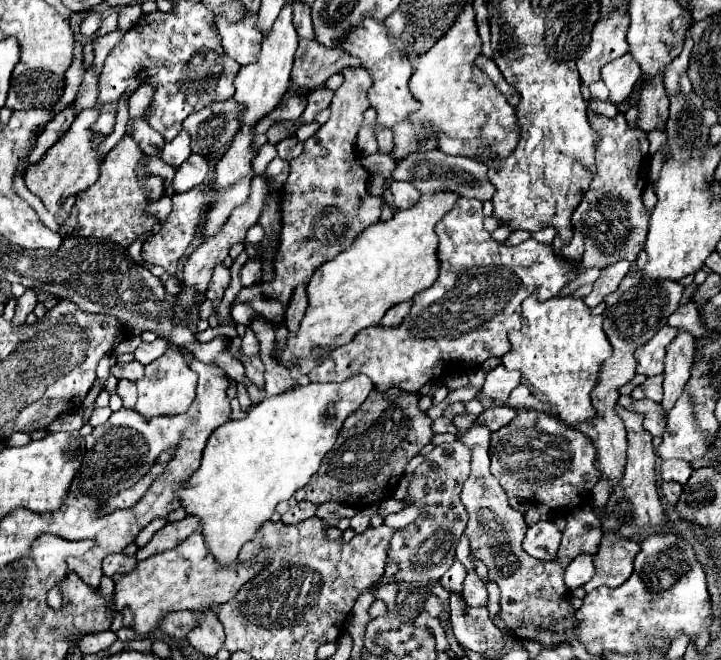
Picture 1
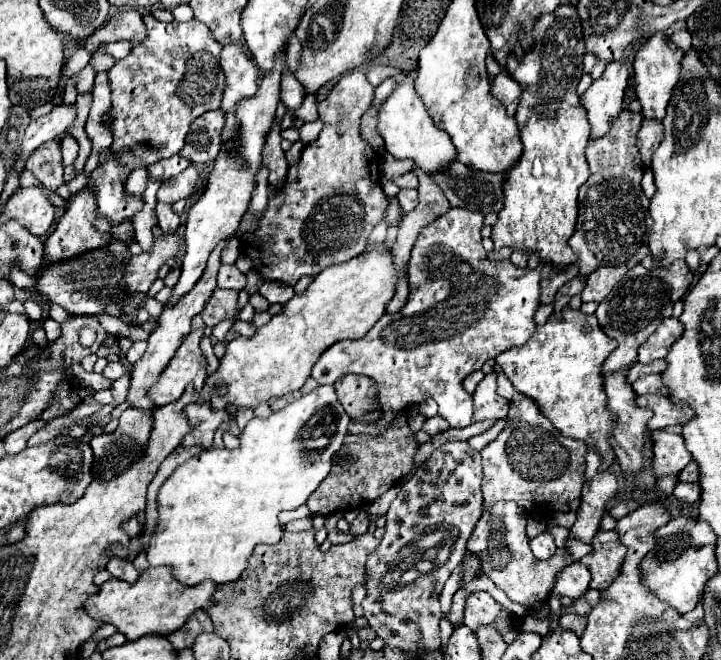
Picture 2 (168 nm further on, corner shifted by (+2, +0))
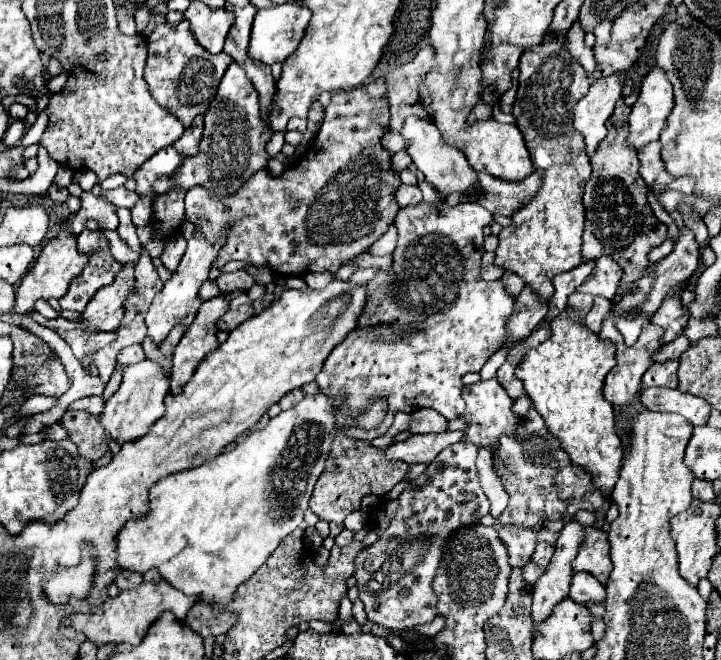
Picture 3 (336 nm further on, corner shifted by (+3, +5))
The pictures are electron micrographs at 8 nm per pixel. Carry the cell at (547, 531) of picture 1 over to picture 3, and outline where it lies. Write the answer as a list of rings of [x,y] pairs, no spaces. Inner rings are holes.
[[[539,542],[537,544],[537,548],[535,548],[535,554],[533,554],[533,562],[535,564],[539,564],[539,566],[547,566],[549,564],[549,560],[551,560],[551,556],[553,556],[553,546],[549,546],[549,544],[545,544],[545,542]]]

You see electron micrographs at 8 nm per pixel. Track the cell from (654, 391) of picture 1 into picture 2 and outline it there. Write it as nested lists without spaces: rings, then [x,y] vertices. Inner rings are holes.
[[[644,375],[640,377],[632,389],[638,393],[638,395],[644,395],[644,393],[660,393],[660,395],[668,395],[668,389],[664,387],[660,375]]]

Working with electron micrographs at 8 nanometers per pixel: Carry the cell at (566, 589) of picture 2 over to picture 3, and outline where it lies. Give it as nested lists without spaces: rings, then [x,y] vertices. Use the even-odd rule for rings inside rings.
[[[579,572],[573,576],[571,582],[571,592],[569,596],[575,602],[603,602],[605,600],[605,586],[599,584],[599,580],[595,580],[591,574],[587,572]]]

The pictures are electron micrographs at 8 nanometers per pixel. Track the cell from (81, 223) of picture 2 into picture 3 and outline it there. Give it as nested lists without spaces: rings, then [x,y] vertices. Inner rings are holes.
[[[63,224],[57,238],[53,238],[43,250],[41,256],[35,260],[33,268],[27,272],[27,276],[21,280],[17,288],[17,304],[13,308],[13,314],[31,314],[35,310],[37,300],[49,300],[49,298],[61,298],[65,296],[69,282],[79,276],[79,272],[85,268],[87,256],[77,252],[77,240],[69,232],[69,228]]]

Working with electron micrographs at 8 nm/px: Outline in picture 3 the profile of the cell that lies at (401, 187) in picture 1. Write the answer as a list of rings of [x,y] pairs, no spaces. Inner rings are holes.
[[[403,184],[403,186],[397,190],[395,198],[397,198],[397,202],[399,202],[401,208],[403,208],[403,206],[413,206],[413,204],[419,204],[419,200],[421,200],[421,190],[419,190],[419,186],[405,186],[405,184]]]

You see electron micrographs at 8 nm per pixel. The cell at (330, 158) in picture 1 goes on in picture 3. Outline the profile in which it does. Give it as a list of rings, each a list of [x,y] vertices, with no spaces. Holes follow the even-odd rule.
[[[383,78],[353,90],[335,92],[331,104],[325,108],[323,126],[317,132],[311,148],[281,176],[275,178],[267,170],[255,172],[235,196],[223,200],[213,200],[205,188],[191,188],[185,196],[187,220],[203,228],[211,242],[219,240],[219,228],[227,228],[225,244],[215,260],[217,268],[237,260],[247,264],[267,264],[279,276],[303,276],[305,266],[307,272],[335,274],[343,262],[365,252],[379,236],[387,232],[399,212],[395,190],[401,186],[401,178],[391,170],[393,152],[381,146],[383,134],[389,132],[389,118],[389,98]]]

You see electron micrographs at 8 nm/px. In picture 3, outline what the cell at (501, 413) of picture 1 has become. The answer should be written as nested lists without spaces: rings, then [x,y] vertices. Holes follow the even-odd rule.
[[[441,432],[441,434],[415,434],[411,436],[409,440],[405,442],[395,442],[395,444],[389,444],[385,448],[385,456],[387,460],[405,460],[407,464],[419,464],[419,462],[425,462],[425,464],[431,464],[431,460],[435,460],[435,456],[443,450],[443,448],[449,448],[451,444],[459,442],[463,438],[463,432]]]

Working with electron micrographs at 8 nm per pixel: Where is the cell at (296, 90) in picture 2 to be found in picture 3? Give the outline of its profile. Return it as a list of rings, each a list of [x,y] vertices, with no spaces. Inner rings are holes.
[[[283,4],[283,6],[275,6],[271,10],[259,10],[257,16],[255,16],[255,22],[253,22],[253,30],[251,30],[251,42],[249,42],[249,54],[253,60],[259,60],[267,66],[275,64],[275,62],[283,62],[287,56],[291,56],[299,42],[303,40],[305,36],[305,28],[311,20],[311,12],[297,4],[297,6],[289,6],[289,4]]]

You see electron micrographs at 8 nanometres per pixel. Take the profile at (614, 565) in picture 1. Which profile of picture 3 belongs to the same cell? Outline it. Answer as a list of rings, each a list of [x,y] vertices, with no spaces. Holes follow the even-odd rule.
[[[593,526],[585,528],[583,548],[579,548],[579,556],[575,556],[575,560],[571,562],[571,568],[573,568],[573,574],[589,572],[601,584],[607,584],[613,564],[609,558],[609,540],[603,530],[597,530]]]

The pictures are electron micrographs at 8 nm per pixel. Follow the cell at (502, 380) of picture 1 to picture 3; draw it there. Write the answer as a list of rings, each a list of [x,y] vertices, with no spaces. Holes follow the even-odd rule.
[[[497,378],[479,380],[471,386],[465,386],[463,388],[463,400],[465,400],[465,412],[463,412],[463,416],[459,416],[459,420],[449,422],[449,430],[463,430],[465,432],[463,442],[471,442],[479,448],[483,448],[483,446],[491,448],[493,462],[495,462],[497,450],[499,450],[499,436],[515,436],[517,428],[523,424],[525,418],[517,416],[511,410],[515,400],[507,396],[505,388],[499,384]]]

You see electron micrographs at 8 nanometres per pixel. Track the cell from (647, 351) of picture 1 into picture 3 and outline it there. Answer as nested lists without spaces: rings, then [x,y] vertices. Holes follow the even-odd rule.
[[[679,294],[667,296],[667,300],[659,306],[659,312],[655,312],[653,316],[653,324],[665,328],[665,334],[663,334],[665,344],[675,340],[683,332],[683,328],[687,326],[687,320],[689,320],[687,308],[683,306]]]

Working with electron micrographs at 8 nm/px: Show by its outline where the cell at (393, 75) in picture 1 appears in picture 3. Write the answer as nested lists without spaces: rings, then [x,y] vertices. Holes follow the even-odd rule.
[[[407,118],[407,120],[405,120],[405,126],[403,126],[403,130],[401,130],[401,134],[411,140],[411,146],[407,148],[407,152],[411,154],[413,162],[415,162],[417,168],[425,174],[425,180],[427,180],[437,192],[441,192],[443,198],[447,198],[451,192],[467,192],[467,188],[475,188],[475,176],[477,176],[477,172],[467,164],[463,152],[459,152],[459,150],[453,148],[453,146],[443,144],[441,132],[435,128],[435,124],[431,124],[429,120]]]

